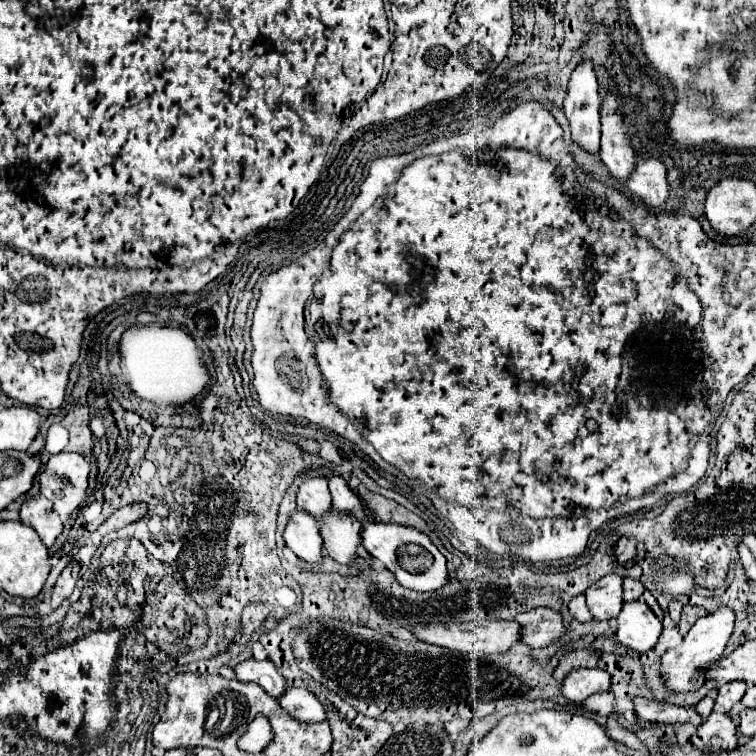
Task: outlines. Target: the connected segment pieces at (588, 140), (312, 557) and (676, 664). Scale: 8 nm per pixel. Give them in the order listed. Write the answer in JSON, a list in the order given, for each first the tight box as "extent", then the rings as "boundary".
[{"extent":[562,61,600,153],"boundary":[[[582,61],[570,75],[562,111],[572,129],[572,139],[594,153],[600,149],[600,93],[592,61]]]},{"extent":[284,509,322,563],"boundary":[[[294,509],[286,529],[284,529],[286,545],[304,561],[318,563],[322,561],[322,537],[318,531],[318,521],[304,509]]]},{"extent":[662,605,736,693],"boundary":[[[726,605],[718,607],[714,613],[700,617],[692,625],[692,629],[686,633],[682,643],[674,649],[668,649],[662,655],[662,679],[664,679],[666,687],[676,693],[700,689],[704,685],[704,673],[700,673],[698,667],[714,663],[722,657],[724,647],[726,647],[726,643],[732,635],[732,629],[734,629],[734,621],[736,621],[736,613],[732,611],[732,607],[726,607]]]}]

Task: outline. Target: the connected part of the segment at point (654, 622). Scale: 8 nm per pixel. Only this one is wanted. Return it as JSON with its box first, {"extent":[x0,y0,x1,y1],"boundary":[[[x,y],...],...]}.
{"extent":[616,599,662,651],"boundary":[[[642,599],[630,603],[624,601],[616,621],[616,639],[634,651],[650,651],[662,631],[660,619],[650,611],[650,607]]]}

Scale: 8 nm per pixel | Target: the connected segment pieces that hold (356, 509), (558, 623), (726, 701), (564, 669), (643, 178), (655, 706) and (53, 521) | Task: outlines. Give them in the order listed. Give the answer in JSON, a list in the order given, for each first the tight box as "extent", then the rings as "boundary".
[{"extent":[328,475,368,521],"boundary":[[[330,475],[328,477],[328,485],[330,485],[330,493],[332,493],[332,505],[340,511],[348,511],[348,513],[356,513],[356,517],[360,517],[360,521],[368,521],[368,515],[362,509],[362,501],[360,497],[346,485],[346,481],[340,475]]]},{"extent":[514,607,566,647],"boundary":[[[548,607],[516,615],[514,621],[522,627],[520,643],[528,647],[546,647],[548,643],[558,641],[566,633],[562,625],[562,615]]]},{"extent":[716,681,746,713],"boundary":[[[730,681],[730,683],[724,683],[724,685],[718,689],[716,709],[728,713],[728,711],[732,709],[732,705],[738,703],[738,701],[744,697],[744,691],[746,691],[746,683],[744,683],[744,681]]]},{"extent":[554,647,598,683],"boundary":[[[584,647],[584,649],[574,649],[566,655],[560,657],[560,663],[558,667],[554,669],[554,679],[558,683],[564,681],[564,677],[576,669],[576,667],[596,667],[598,665],[598,655],[594,653],[592,647]]]},{"extent":[626,159,668,207],"boundary":[[[638,159],[626,187],[650,207],[662,207],[668,199],[666,167],[658,159]]]},{"extent":[632,697,702,727],"boundary":[[[634,697],[632,703],[636,717],[648,723],[692,723],[696,727],[702,723],[702,717],[694,709],[648,701],[642,697]]]},{"extent":[20,495,64,547],"boundary":[[[44,495],[28,497],[20,507],[20,521],[30,525],[46,547],[52,547],[54,539],[62,533],[64,523],[58,513],[52,511],[52,503]]]}]

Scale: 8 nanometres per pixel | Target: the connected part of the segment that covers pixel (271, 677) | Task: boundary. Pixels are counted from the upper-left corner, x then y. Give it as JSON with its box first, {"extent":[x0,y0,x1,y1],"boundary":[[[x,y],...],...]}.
{"extent":[234,657,286,697],"boundary":[[[254,657],[238,663],[234,667],[234,673],[236,673],[236,679],[238,681],[244,681],[244,683],[258,683],[260,687],[266,689],[268,695],[272,697],[280,697],[280,693],[284,693],[284,687],[286,687],[286,681],[284,677],[276,671],[274,663],[270,659],[264,659],[264,661],[258,661]]]}

